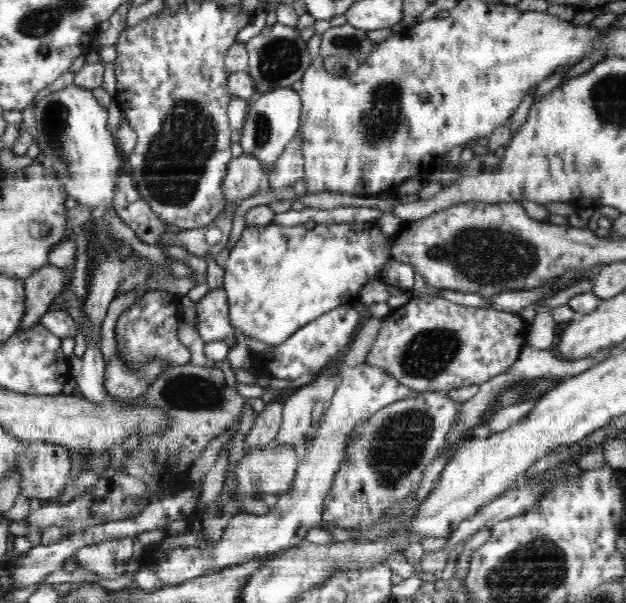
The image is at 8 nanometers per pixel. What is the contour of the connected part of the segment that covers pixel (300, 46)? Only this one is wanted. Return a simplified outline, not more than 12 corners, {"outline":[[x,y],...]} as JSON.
{"outline":[[264,27],[246,46],[254,97],[301,81],[313,62],[295,28]]}

